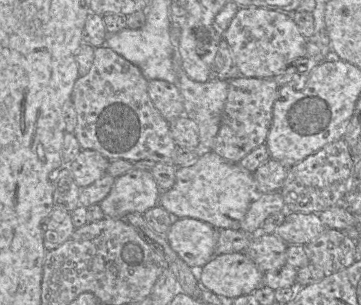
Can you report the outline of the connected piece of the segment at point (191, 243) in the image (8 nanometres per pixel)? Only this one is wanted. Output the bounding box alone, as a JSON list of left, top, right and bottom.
[165,219,219,268]

